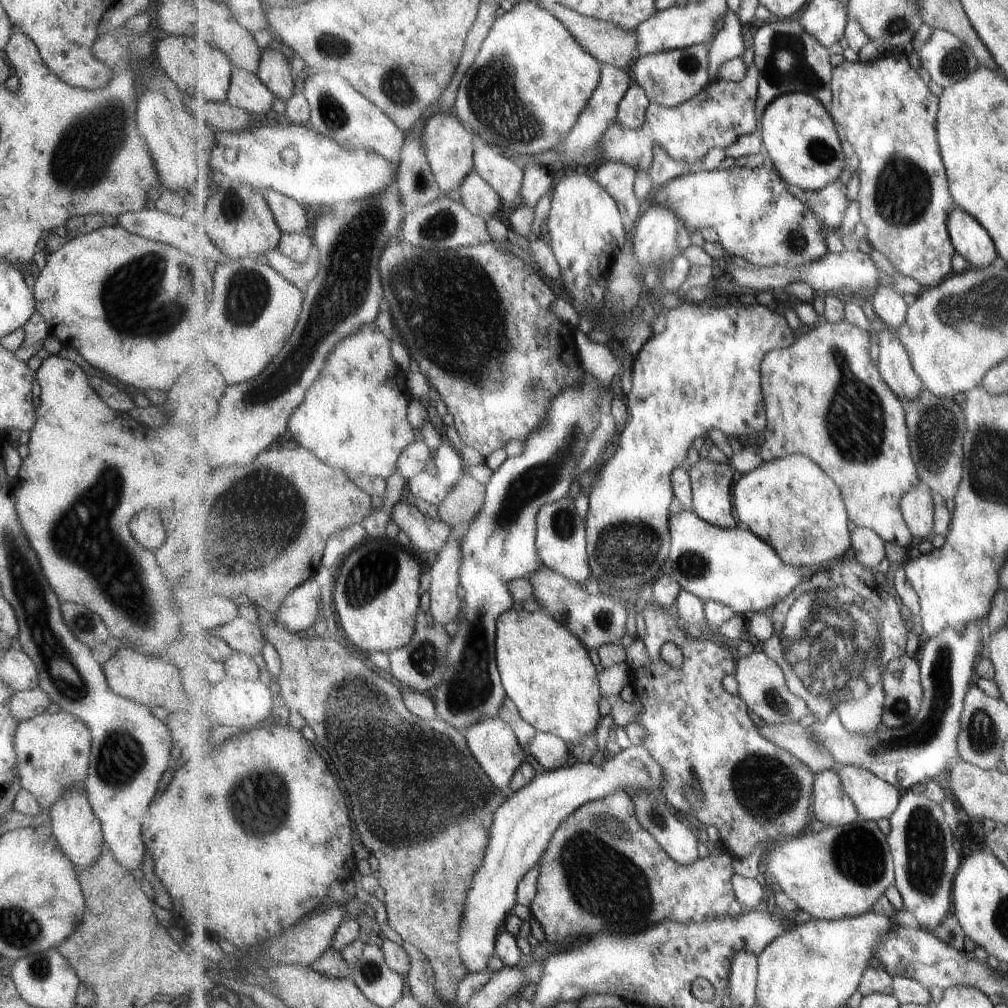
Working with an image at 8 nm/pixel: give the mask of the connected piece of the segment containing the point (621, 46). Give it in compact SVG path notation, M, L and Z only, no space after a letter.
M557 3L548 6L551 14L554 14L565 26L571 31L571 34L580 42L585 50L589 51L599 62L608 62L627 68L631 64L631 60L636 60L640 54L638 50L638 34L635 31L626 31L613 21L604 21L595 17L590 17L564 4Z

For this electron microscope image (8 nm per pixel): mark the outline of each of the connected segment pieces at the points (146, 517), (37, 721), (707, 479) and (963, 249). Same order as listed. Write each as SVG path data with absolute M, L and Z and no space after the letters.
M141 509L132 514L128 524L131 536L142 546L155 553L163 546L166 530L160 514L153 509Z
M63 710L53 714L45 711L19 721L13 738L13 750L20 788L28 790L37 799L41 809L48 810L60 795L70 787L81 786L83 788L82 782L85 780L89 762L90 736L86 724L80 718L74 717L71 713Z
M705 458L695 463L689 474L693 482L693 512L713 526L734 529L737 518L733 514L734 498L731 498L733 468Z
M956 206L948 216L948 231L956 252L977 269L984 269L995 260L992 238L979 219L963 207Z

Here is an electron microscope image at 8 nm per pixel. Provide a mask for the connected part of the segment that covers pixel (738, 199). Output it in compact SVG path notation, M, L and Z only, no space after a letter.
M737 165L731 166L727 170L698 170L697 172L689 172L686 175L680 176L671 182L668 182L664 187L661 186L658 188L654 200L650 206L653 206L655 202L659 205L666 205L669 207L681 220L681 224L684 224L689 231L700 231L701 229L711 227L714 228L718 235L720 236L720 243L723 248L725 248L729 254L736 257L741 257L747 260L750 264L757 265L760 267L791 267L792 269L800 269L804 266L812 265L817 261L820 261L827 253L830 252L826 242L828 236L823 236L823 228L819 224L819 220L815 218L815 214L811 212L807 205L803 204L799 197L791 193L791 190L788 188L786 180L780 175L776 170L771 170L770 168L747 168L747 167L738 167Z

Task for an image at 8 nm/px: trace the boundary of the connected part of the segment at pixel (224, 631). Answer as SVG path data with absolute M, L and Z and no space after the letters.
M237 615L233 622L220 626L212 633L222 638L233 650L252 656L260 668L263 668L263 672L267 670L267 666L261 658L261 652L265 648L266 640L258 625L247 622L245 618Z

